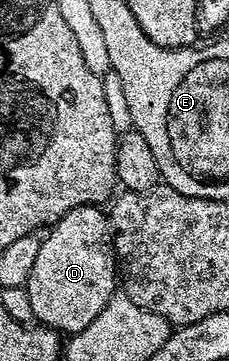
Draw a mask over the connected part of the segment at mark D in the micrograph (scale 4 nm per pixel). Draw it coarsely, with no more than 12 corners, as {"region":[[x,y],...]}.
{"region":[[106,211],[48,227],[24,287],[34,319],[83,332],[118,289]]}

